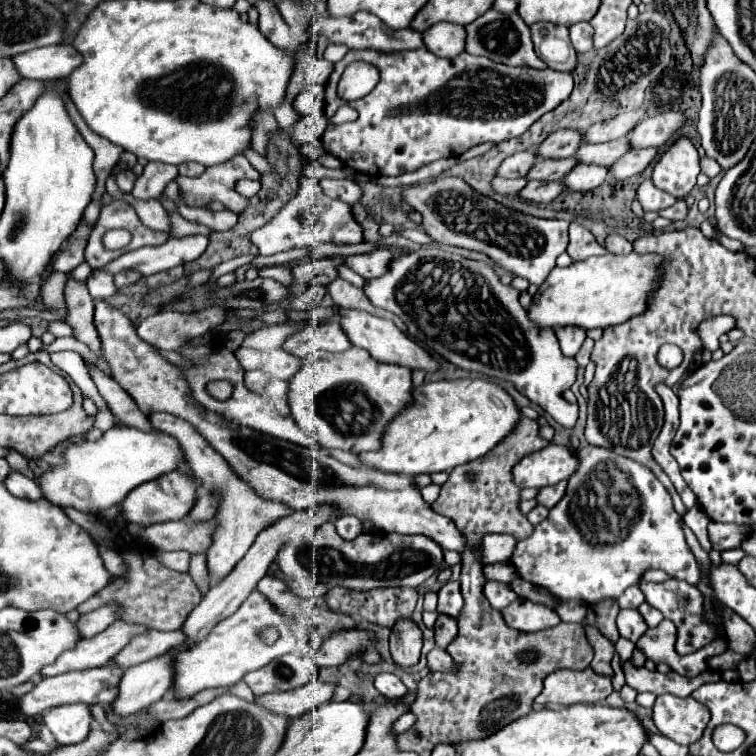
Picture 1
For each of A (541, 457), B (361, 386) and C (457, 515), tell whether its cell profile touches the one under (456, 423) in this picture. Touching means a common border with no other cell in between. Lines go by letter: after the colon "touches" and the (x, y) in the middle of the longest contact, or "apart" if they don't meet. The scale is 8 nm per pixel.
A: apart
B: touches (387, 425)
C: touches (490, 450)

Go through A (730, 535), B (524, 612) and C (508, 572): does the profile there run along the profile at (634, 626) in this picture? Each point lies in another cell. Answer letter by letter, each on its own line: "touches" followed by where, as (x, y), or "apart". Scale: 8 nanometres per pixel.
A: apart
B: apart
C: apart

